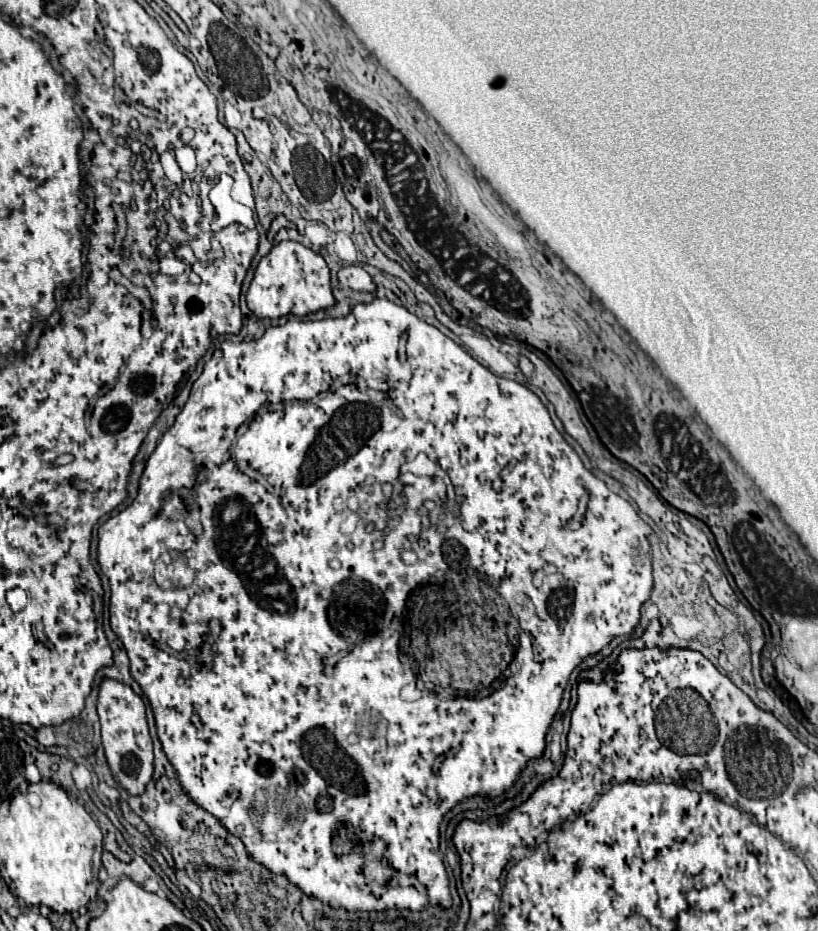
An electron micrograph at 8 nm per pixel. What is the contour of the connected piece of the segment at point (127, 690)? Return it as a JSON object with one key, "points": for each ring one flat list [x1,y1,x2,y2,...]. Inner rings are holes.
{"points":[[102,678,98,690,98,716,102,726,102,746,112,774,116,776,120,786,126,788,130,794,142,794,154,770,152,738,150,738,146,706,142,698,128,684,114,678]]}

